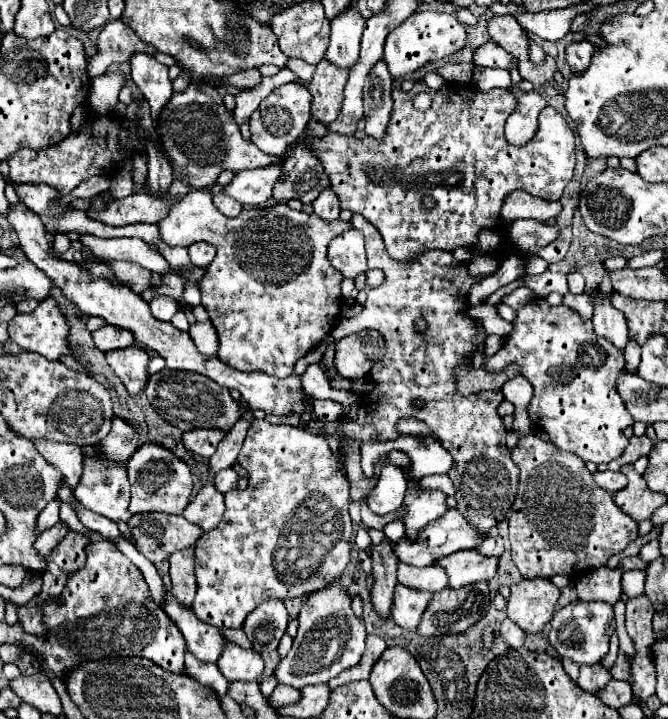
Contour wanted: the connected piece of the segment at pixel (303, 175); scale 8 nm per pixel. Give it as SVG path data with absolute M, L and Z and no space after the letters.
M311 118L309 120L309 124L307 124L307 128L305 128L305 132L303 132L303 136L299 136L299 140L293 144L295 148L291 148L289 150L289 154L287 154L287 160L283 162L283 180L279 180L279 184L275 184L275 192L273 192L273 198L277 200L277 202L289 202L291 198L297 198L297 200L301 200L303 204L311 204L315 198L317 198L317 194L325 188L325 186L329 186L329 178L327 178L327 174L325 174L325 168L323 168L323 164L321 164L321 160L311 152L311 148L309 148L309 142L311 140L315 140L315 138L323 138L327 134L327 128L319 122L319 120L315 120L315 118Z

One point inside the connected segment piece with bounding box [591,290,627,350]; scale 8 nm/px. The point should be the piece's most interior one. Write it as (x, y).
(607, 323)

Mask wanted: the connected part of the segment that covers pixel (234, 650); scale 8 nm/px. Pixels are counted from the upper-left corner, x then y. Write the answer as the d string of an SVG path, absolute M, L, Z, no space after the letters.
M227 642L217 666L221 670L221 674L233 682L233 680L259 680L263 674L263 660L259 656L259 652L255 650L245 650L233 642Z

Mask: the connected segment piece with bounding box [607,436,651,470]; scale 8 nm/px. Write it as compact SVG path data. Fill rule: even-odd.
M633 436L627 450L625 450L625 454L623 454L623 458L613 460L607 466L609 466L609 470L619 470L623 464L633 464L639 456L645 456L649 452L651 452L651 440L647 436L641 436L641 438Z

